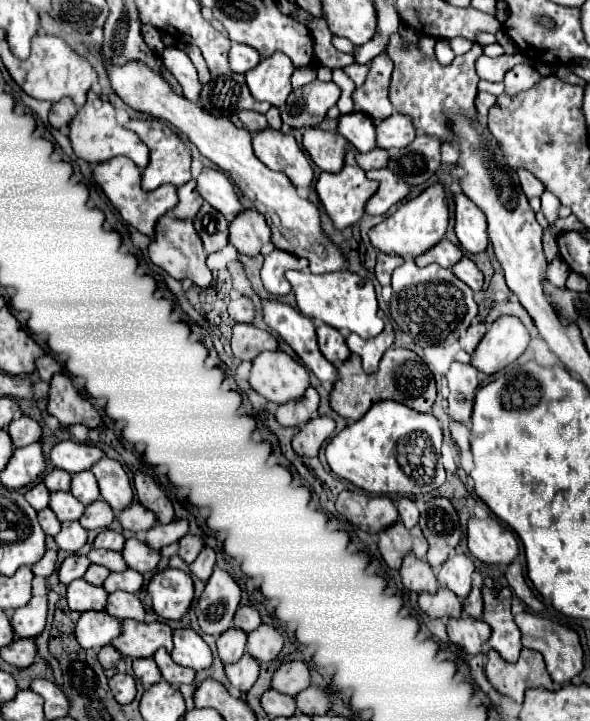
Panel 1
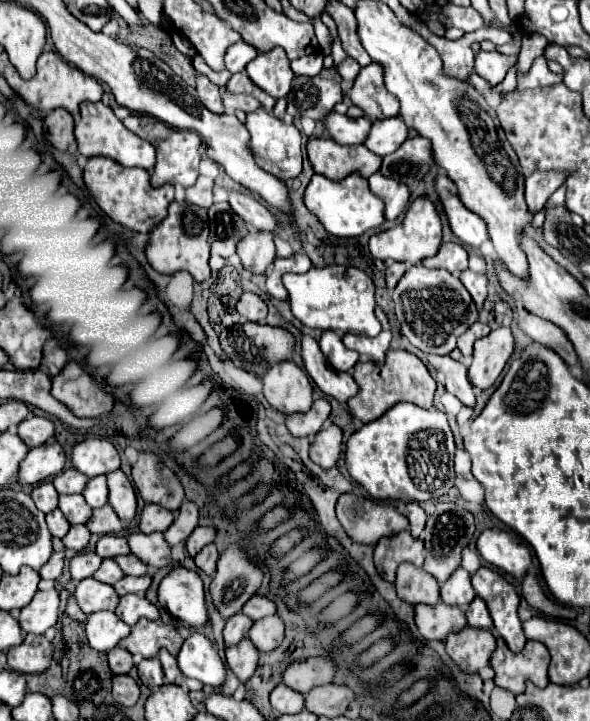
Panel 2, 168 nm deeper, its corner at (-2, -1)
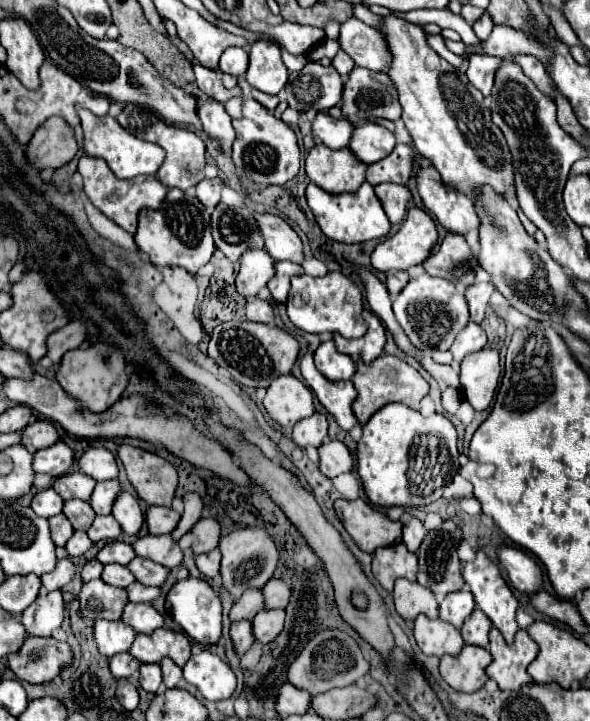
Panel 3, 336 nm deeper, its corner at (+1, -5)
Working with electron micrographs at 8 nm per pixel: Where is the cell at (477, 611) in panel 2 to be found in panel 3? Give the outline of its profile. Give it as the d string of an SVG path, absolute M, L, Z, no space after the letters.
M475 608L471 618L467 618L467 622L463 624L461 634L463 634L465 644L487 648L487 644L489 644L489 638L487 638L489 630L491 630L491 620L479 608Z

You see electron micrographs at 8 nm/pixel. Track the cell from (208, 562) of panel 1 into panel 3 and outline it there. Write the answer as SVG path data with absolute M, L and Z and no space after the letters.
M215 548L215 550L207 552L207 554L199 554L199 556L195 558L195 562L197 562L197 568L201 570L203 576L207 576L207 578L215 578L215 576L219 574L221 552L219 552L219 548Z

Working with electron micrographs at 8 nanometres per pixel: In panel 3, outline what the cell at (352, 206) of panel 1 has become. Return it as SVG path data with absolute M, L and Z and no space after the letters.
M363 182L361 188L353 194L329 194L315 184L309 184L307 186L307 204L313 210L315 220L317 220L319 228L323 230L323 234L337 242L345 242L345 244L367 242L367 240L383 238L391 230L391 222L383 210L383 204L377 198L377 194L369 182Z

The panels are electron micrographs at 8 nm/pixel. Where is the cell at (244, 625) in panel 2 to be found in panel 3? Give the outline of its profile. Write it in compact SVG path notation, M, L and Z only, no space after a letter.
M247 588L243 596L231 608L231 622L235 620L253 620L253 616L265 608L265 598L261 588Z

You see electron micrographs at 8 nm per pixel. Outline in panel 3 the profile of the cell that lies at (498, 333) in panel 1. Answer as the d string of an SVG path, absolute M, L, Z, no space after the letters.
M483 348L475 354L469 354L461 362L461 394L475 410L487 410L501 376L499 352Z

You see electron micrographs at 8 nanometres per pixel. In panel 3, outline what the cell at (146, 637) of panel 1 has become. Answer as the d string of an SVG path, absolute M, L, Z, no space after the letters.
M159 628L155 634L137 634L131 650L139 662L151 664L161 662L163 658L173 658L177 666L183 666L191 658L191 642L185 634Z

